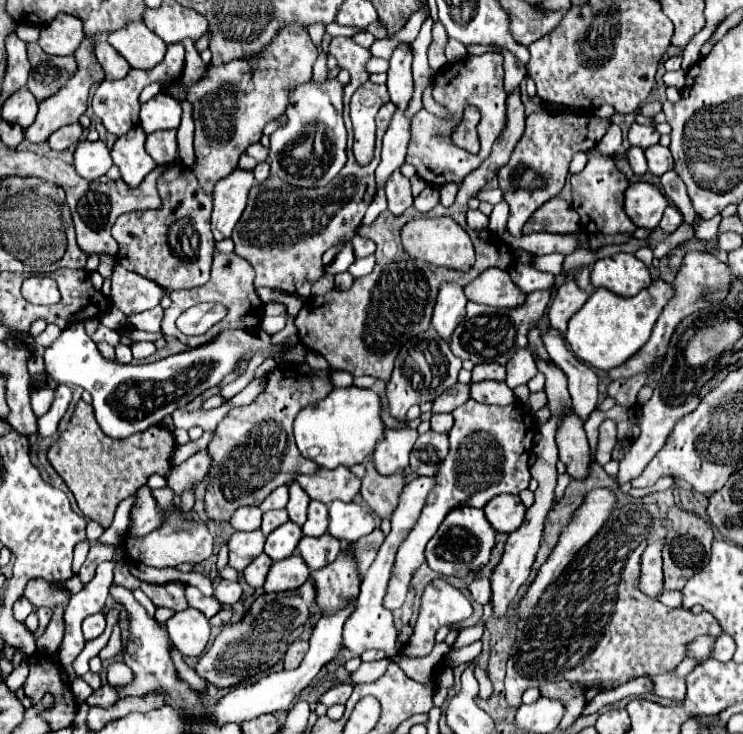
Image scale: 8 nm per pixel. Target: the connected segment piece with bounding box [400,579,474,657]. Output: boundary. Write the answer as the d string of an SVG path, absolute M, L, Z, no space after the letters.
M444 579L430 581L422 593L422 603L420 603L420 613L418 613L418 619L414 625L414 635L400 649L400 655L404 655L404 657L426 657L426 655L430 655L430 651L434 649L434 643L436 643L434 637L436 637L438 629L462 623L466 617L472 615L472 611L474 611L472 601L462 591L458 591L456 587L452 587Z

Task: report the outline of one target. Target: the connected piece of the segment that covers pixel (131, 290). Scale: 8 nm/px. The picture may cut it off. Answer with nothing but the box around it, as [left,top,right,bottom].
[112,265,168,315]

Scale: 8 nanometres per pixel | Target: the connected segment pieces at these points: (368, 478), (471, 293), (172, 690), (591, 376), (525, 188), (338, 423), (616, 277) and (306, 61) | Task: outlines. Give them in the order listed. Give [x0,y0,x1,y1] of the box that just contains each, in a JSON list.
[[360,463,406,521],[464,269,526,307],[110,585,198,713],[542,329,598,421],[498,111,610,237],[294,385,384,469],[592,253,650,297],[164,25,318,195]]

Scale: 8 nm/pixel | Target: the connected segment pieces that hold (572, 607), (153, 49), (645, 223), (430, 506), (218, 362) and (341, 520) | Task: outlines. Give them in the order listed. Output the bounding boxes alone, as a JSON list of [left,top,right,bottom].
[[504,501,722,707],[108,23,166,69],[624,183,668,227],[384,399,536,609],[44,323,308,439],[328,501,376,543]]

